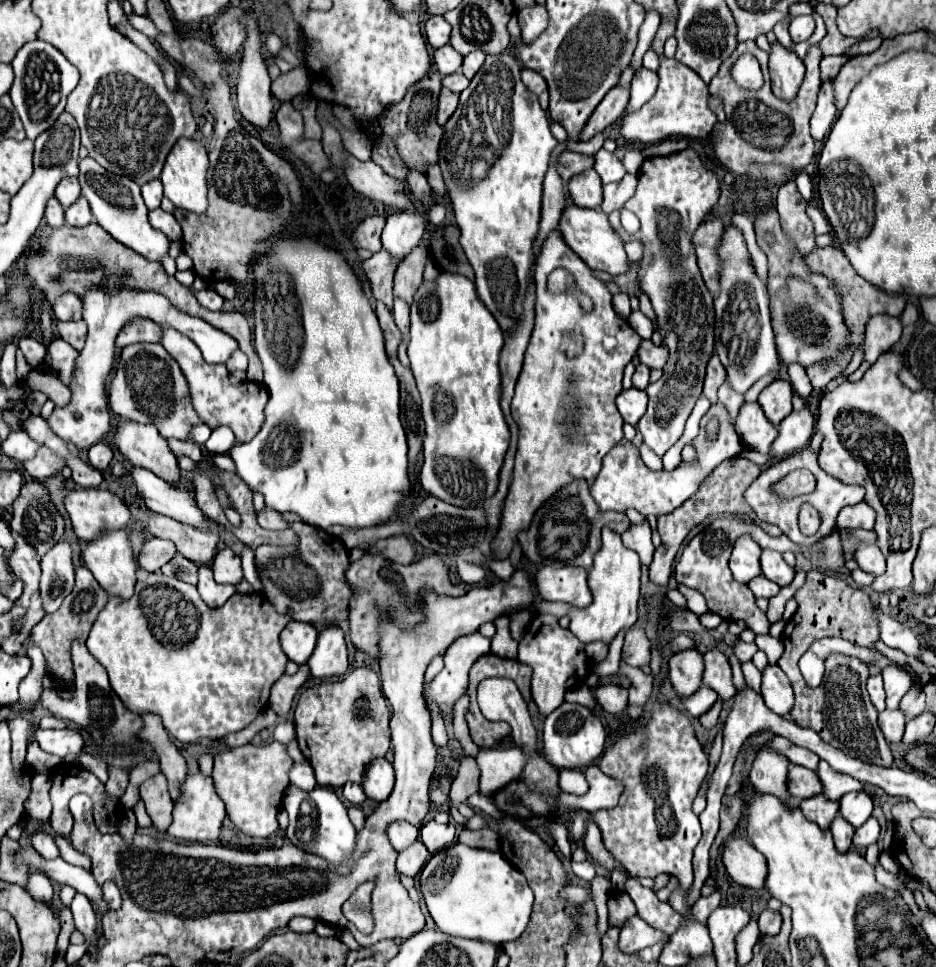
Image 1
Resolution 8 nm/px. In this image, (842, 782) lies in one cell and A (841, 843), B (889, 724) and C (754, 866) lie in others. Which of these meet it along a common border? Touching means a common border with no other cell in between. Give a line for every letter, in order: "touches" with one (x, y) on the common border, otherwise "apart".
A: apart
B: apart
C: apart

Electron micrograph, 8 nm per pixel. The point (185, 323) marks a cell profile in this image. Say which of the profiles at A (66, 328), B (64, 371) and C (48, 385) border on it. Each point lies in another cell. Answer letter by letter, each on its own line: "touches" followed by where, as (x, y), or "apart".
A: touches (86, 334)
B: touches (74, 368)
C: touches (69, 398)

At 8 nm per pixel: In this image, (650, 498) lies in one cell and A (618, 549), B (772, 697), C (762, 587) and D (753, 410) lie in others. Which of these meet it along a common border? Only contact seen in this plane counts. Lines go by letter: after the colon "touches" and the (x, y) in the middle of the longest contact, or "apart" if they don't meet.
A: apart
B: apart
C: apart
D: touches (737, 434)

